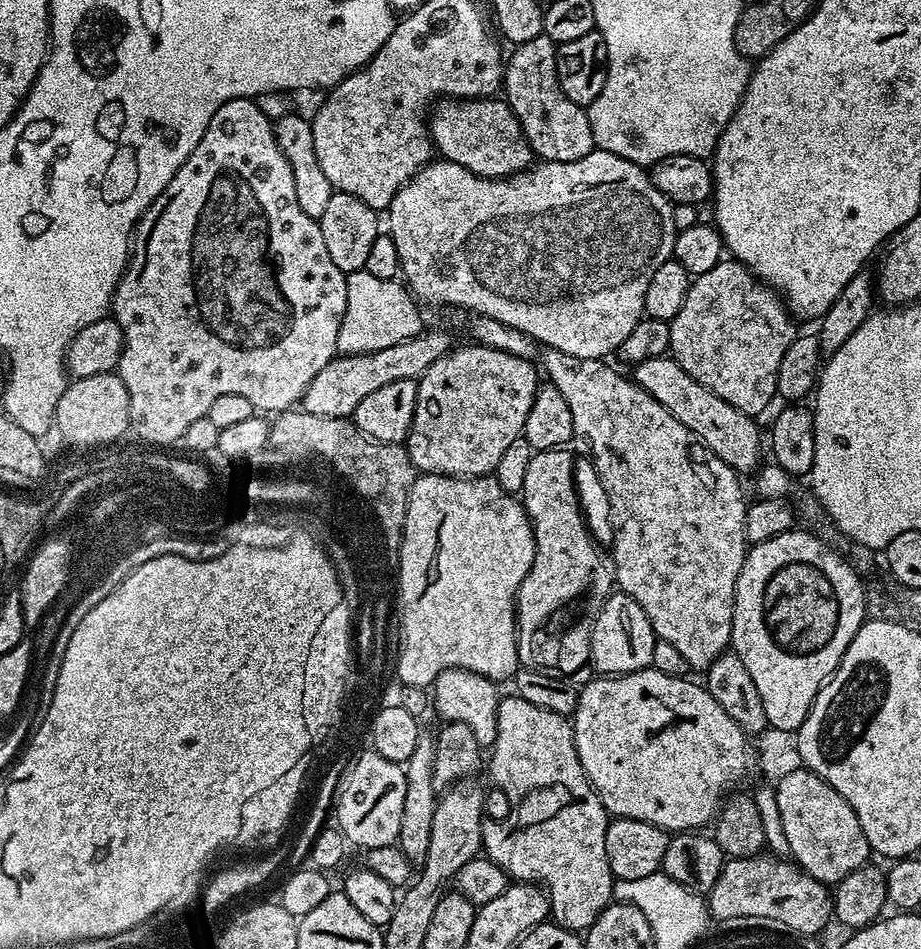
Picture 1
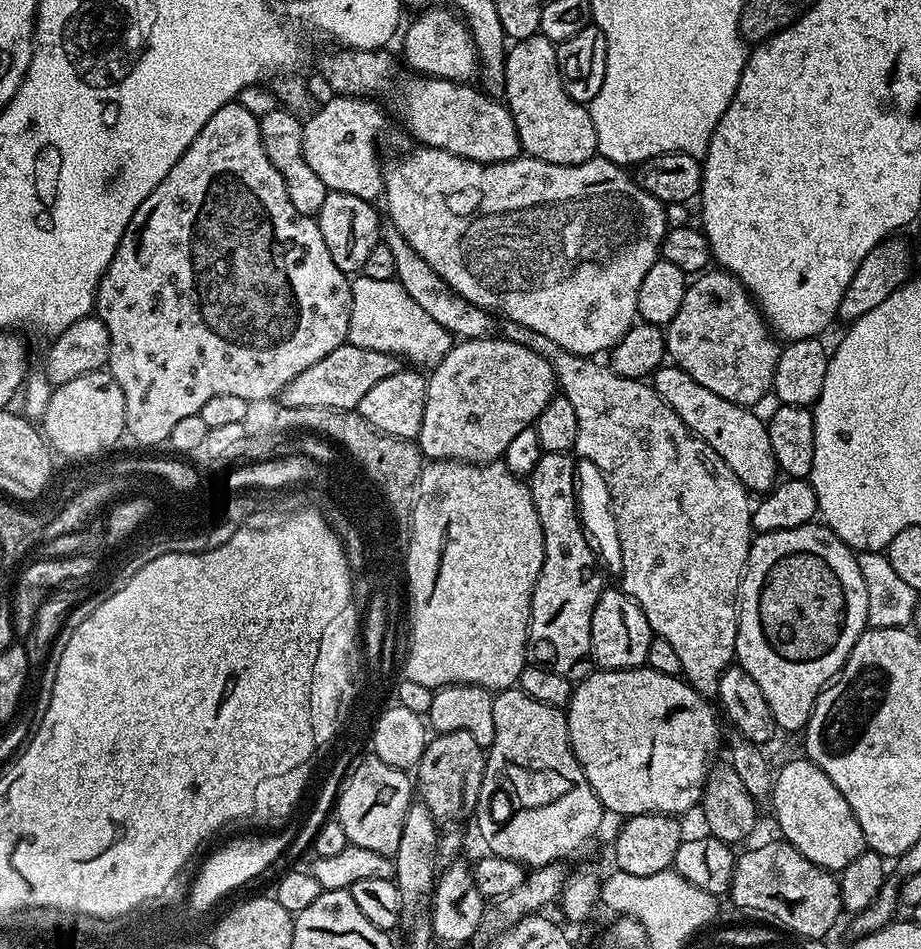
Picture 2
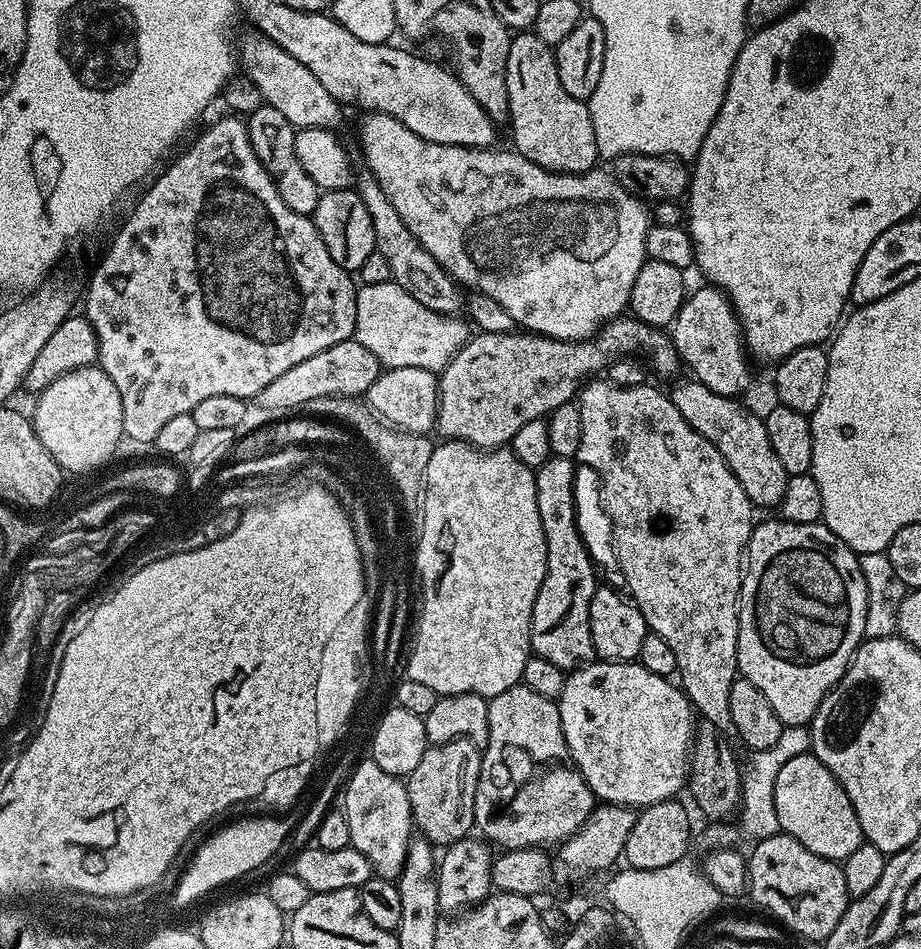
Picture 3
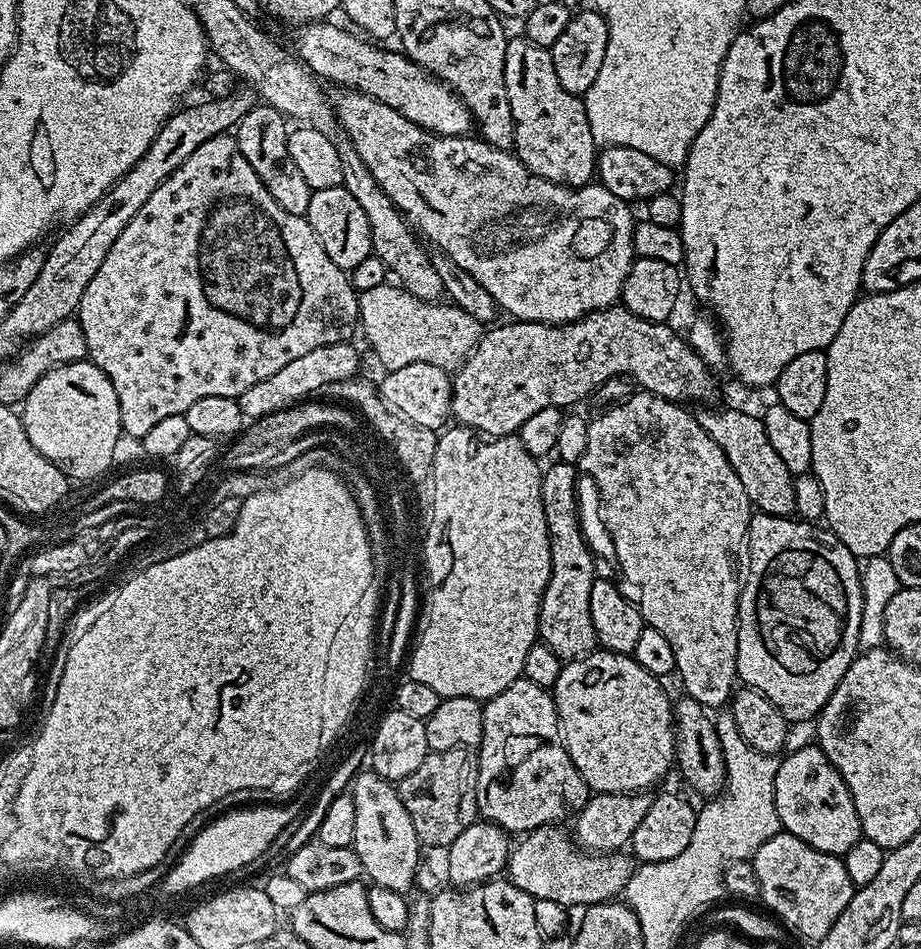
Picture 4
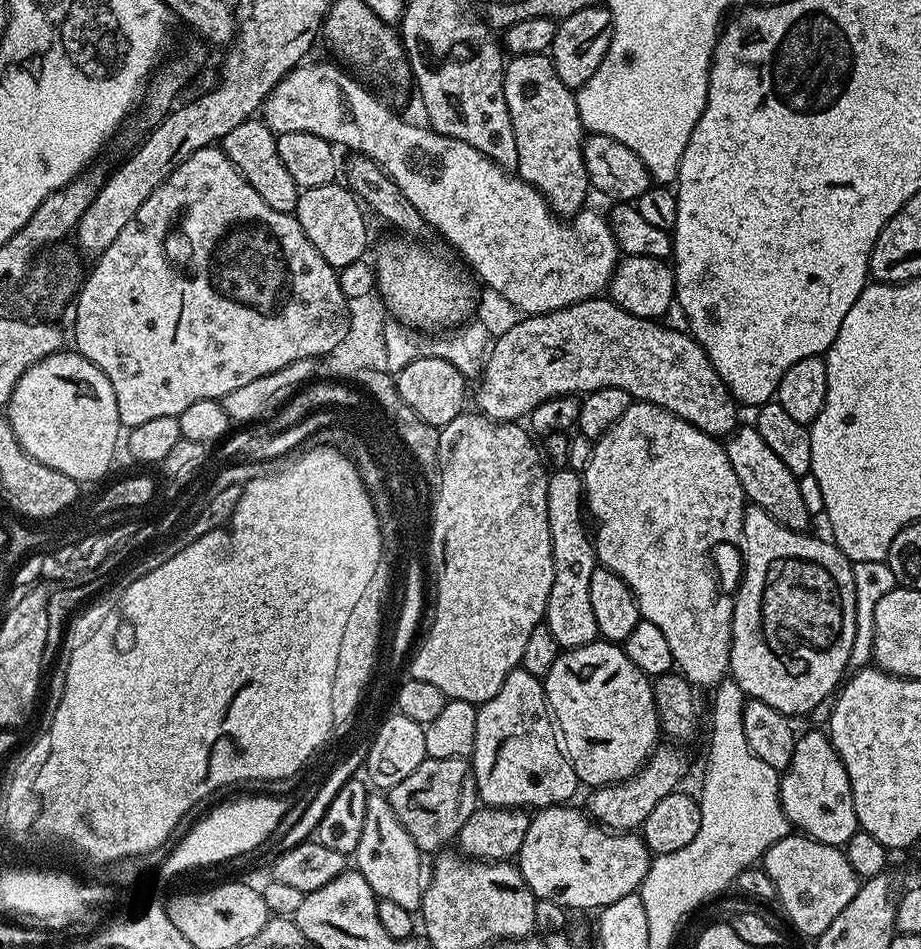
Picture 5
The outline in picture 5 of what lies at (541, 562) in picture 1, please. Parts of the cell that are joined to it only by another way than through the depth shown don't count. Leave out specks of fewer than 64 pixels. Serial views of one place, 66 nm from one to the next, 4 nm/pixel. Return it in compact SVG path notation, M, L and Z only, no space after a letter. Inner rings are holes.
M565 466L553 471L546 486L546 514L550 518L550 538L554 554L554 586L550 586L550 598L544 611L543 623L548 625L550 634L567 650L592 644L600 636L598 622L594 622L594 609L590 607L590 574L598 567L593 537L584 529L586 520L586 501L584 499L584 481L581 473Z

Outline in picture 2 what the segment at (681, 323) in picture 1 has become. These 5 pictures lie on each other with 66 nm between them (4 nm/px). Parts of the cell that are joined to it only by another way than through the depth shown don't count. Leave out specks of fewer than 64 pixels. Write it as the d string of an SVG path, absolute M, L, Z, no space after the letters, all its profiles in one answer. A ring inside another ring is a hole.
M712 271L697 275L689 283L682 298L682 306L678 306L678 314L674 314L674 318L666 326L667 355L670 360L672 358L671 363L675 367L690 374L694 382L702 382L706 390L714 390L718 398L726 398L726 402L735 404L756 406L764 395L772 392L772 379L781 345L770 335L770 329L761 316L760 309L756 307L752 293L744 289L742 282L731 272Z

